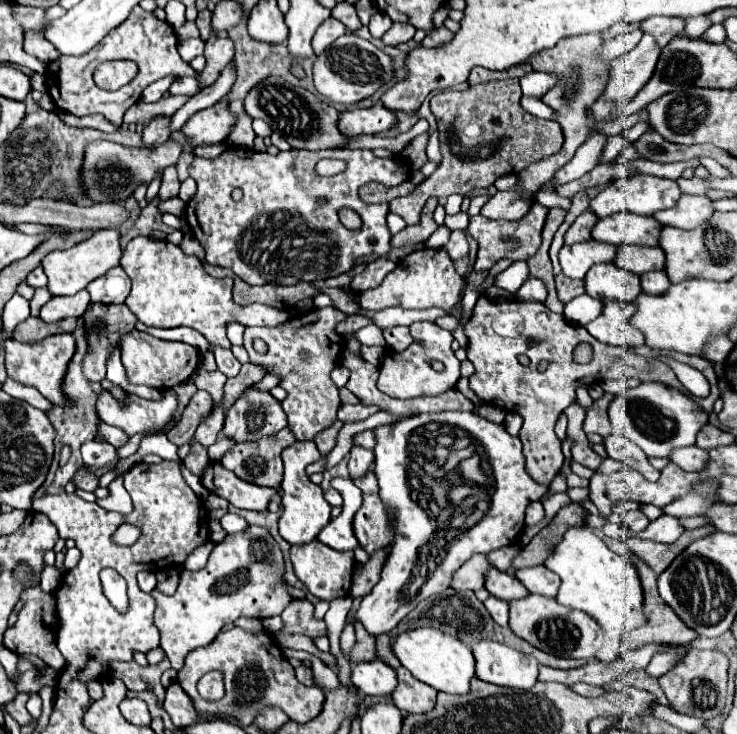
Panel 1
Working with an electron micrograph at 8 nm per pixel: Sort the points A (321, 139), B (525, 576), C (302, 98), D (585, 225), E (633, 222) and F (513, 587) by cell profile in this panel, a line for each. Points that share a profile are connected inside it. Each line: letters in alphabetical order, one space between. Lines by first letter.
A C
B
D
E
F

